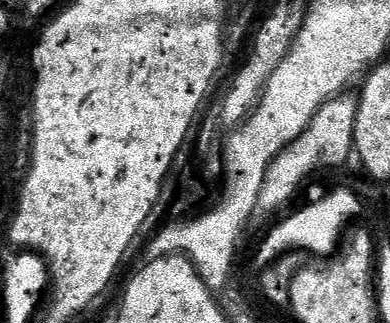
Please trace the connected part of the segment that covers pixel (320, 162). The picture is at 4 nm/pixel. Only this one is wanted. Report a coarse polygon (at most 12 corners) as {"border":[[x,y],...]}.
{"border":[[342,93],[269,167],[255,203],[277,211],[354,154],[358,100]]}

